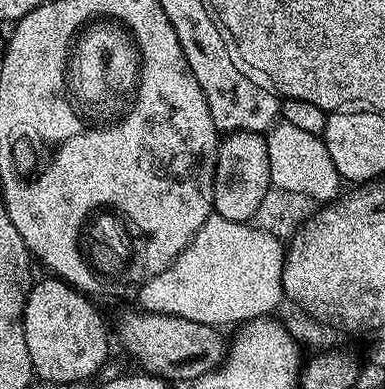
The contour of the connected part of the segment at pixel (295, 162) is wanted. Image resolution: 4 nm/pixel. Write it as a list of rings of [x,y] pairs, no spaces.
[[[283,120],[275,121],[265,131],[264,137],[268,152],[270,185],[273,189],[298,192],[311,197],[317,204],[329,204],[339,197],[340,179],[336,172],[336,164],[332,164],[332,156],[328,156],[328,148],[321,137]]]

